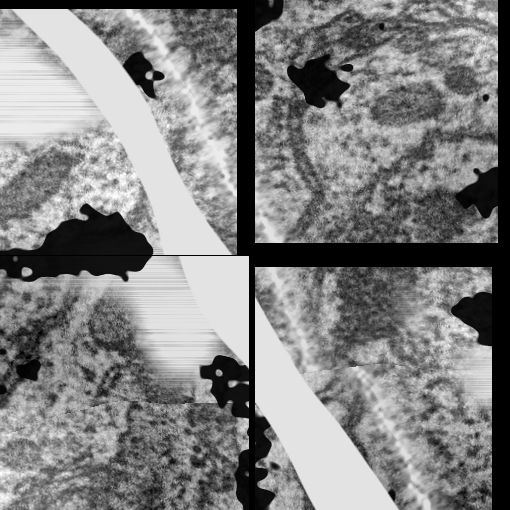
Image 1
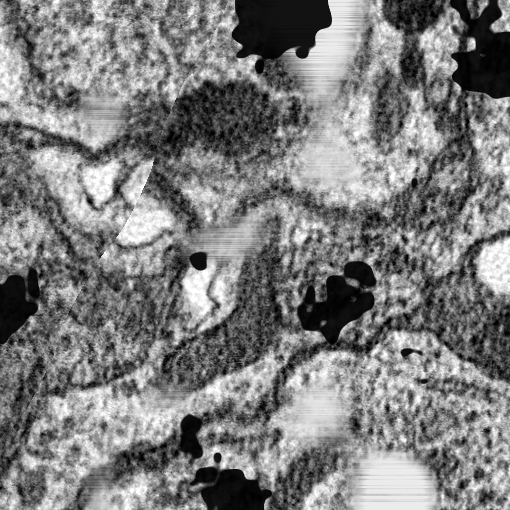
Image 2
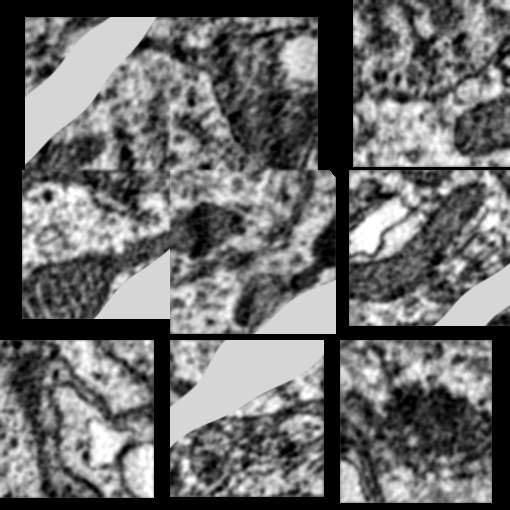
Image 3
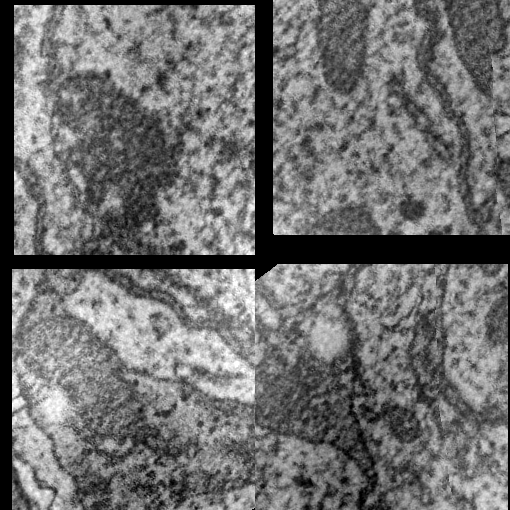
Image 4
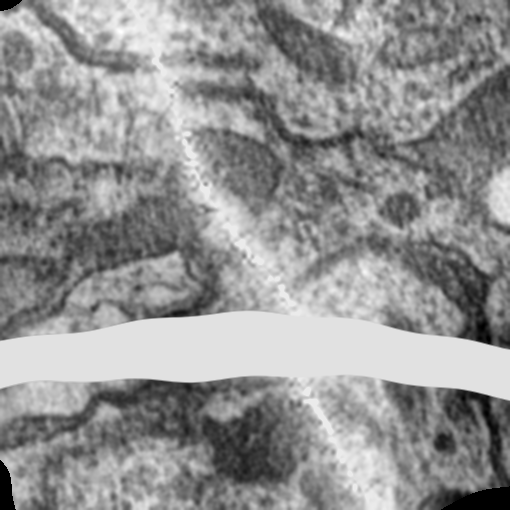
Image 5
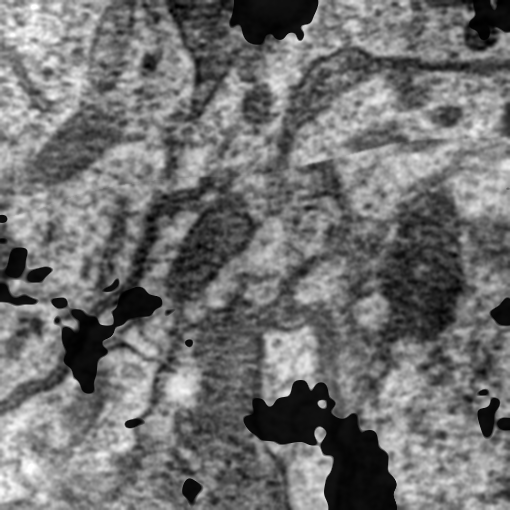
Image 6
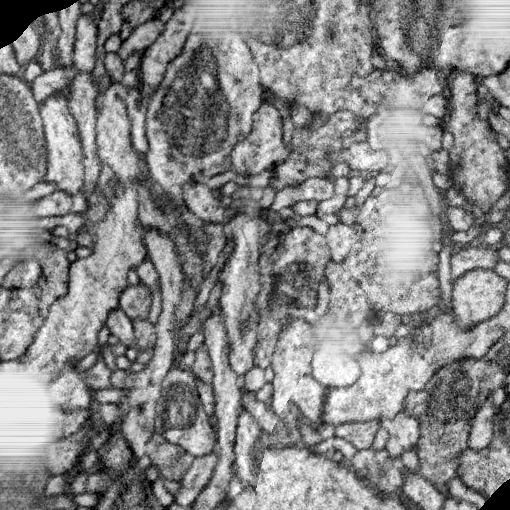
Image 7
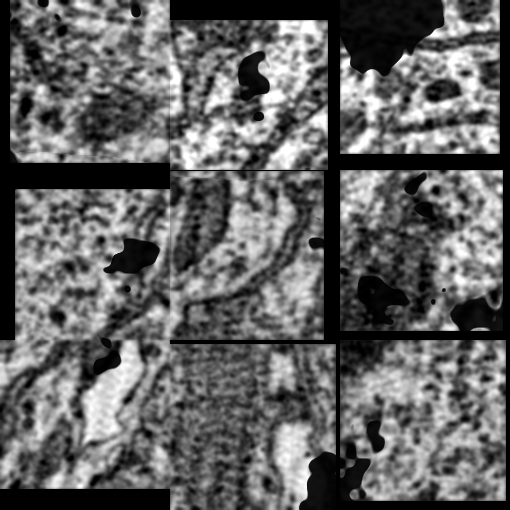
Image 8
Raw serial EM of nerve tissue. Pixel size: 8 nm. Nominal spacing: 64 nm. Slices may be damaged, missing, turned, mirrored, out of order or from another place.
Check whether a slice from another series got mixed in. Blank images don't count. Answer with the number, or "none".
7

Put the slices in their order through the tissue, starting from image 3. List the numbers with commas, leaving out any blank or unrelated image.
3, 2, 1, 5, 6, 4, 8

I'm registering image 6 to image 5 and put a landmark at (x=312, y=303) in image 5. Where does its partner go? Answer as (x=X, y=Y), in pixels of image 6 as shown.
(x=375, y=209)

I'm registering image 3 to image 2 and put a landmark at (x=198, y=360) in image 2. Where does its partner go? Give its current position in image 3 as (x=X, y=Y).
(x=509, y=122)

